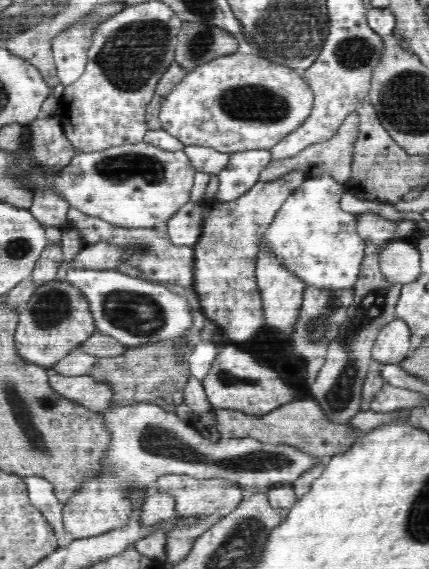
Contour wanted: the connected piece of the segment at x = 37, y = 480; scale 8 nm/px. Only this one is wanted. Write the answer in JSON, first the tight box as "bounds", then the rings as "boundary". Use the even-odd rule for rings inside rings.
{"bounds":[24,475,64,535],"boundary":[[[34,475],[24,478],[24,482],[27,485],[31,505],[44,514],[56,535],[64,535],[62,504],[57,499],[52,482]]]}

